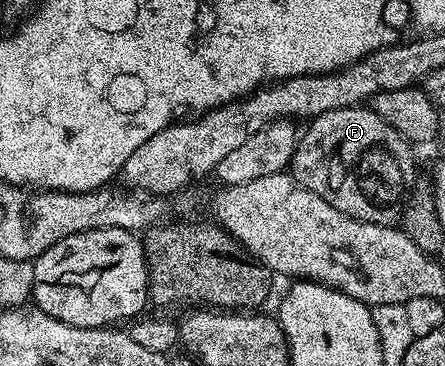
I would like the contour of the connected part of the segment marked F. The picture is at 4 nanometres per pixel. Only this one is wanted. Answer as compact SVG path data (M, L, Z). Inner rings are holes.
M368 105L330 109L330 113L322 113L305 127L308 128L305 131L303 128L290 164L290 174L296 182L310 189L310 193L318 193L322 201L330 201L334 209L355 219L384 225L401 218L405 200L417 179L416 159L412 156L413 144L403 139L398 129L382 121L382 117L378 117L378 113L374 113Z

